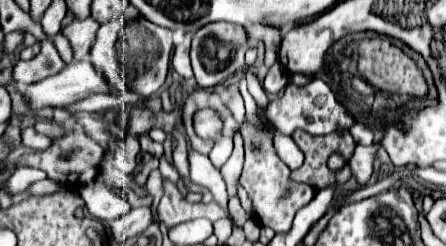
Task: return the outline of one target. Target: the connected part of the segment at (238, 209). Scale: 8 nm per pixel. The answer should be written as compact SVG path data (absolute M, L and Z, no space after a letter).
M238 196L231 198L231 215L234 216L234 221L237 226L243 227L243 225L250 219L250 215L242 208Z

